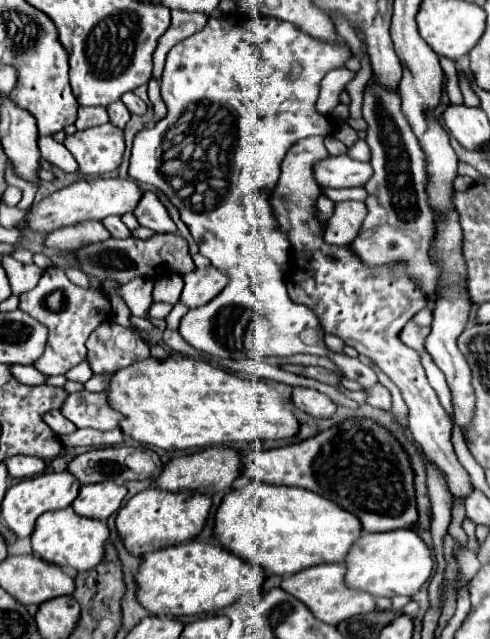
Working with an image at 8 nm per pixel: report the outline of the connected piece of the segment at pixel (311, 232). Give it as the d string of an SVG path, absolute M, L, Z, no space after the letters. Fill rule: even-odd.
M307 137L307 141L299 141L299 145L293 145L287 151L287 157L281 165L281 179L271 195L273 213L279 221L279 227L289 235L291 243L289 275L285 275L289 297L293 303L305 305L317 315L323 333L337 335L359 355L369 357L401 389L403 399L409 407L411 435L421 445L425 459L435 465L437 471L441 471L451 495L451 503L455 499L467 499L473 483L469 473L459 463L451 443L453 421L441 407L437 393L427 383L417 351L399 341L399 331L403 329L403 325L425 307L425 295L403 271L369 271L349 251L349 247L327 245L323 241L323 227L315 219L315 201L319 197L319 187L311 173L313 163L329 155L323 139L325 137Z

